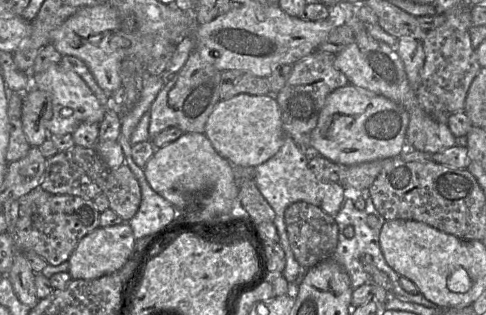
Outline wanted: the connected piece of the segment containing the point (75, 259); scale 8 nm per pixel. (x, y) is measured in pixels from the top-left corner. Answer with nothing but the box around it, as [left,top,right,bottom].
[68,222,136,280]

